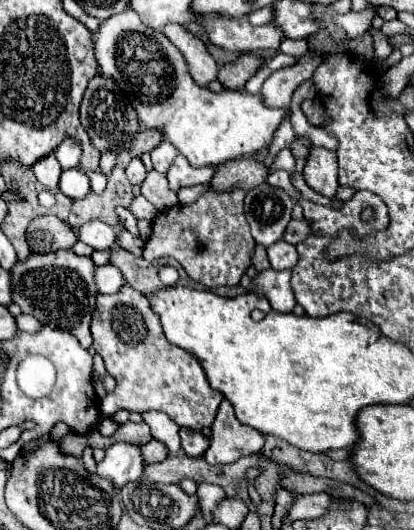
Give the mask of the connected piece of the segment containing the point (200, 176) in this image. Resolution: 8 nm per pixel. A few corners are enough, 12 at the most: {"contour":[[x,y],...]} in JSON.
{"contour":[[183,155],[167,171],[173,191],[207,185],[215,167],[191,167]]}

